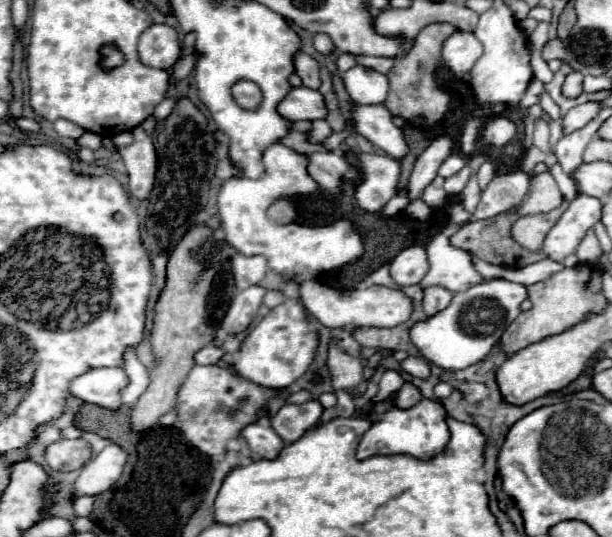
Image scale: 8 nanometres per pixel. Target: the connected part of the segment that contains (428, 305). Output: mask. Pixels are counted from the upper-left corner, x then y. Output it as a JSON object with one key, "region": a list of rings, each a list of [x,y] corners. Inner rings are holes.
{"region":[[[439,286],[427,288],[425,298],[423,298],[423,310],[425,310],[427,316],[433,316],[433,314],[445,310],[451,300],[453,300],[453,294],[449,290],[439,288]]]}

